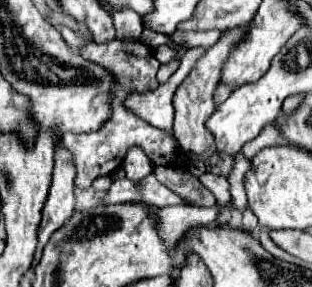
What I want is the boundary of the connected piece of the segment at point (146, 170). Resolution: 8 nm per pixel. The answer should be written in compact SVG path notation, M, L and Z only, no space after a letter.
M132 146L132 150L128 150L122 168L126 170L126 176L134 182L138 182L140 178L148 176L152 172L152 162L148 162L148 156L144 154L144 150L140 150L138 146Z

